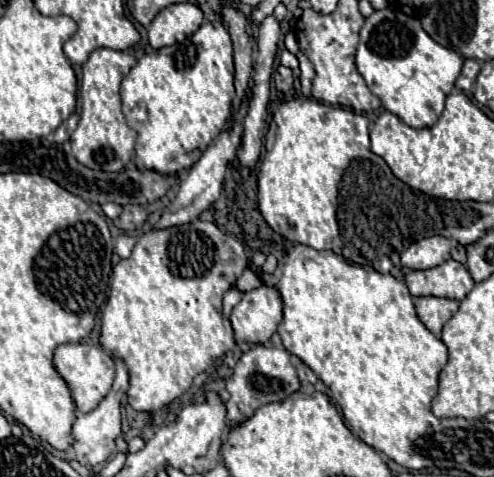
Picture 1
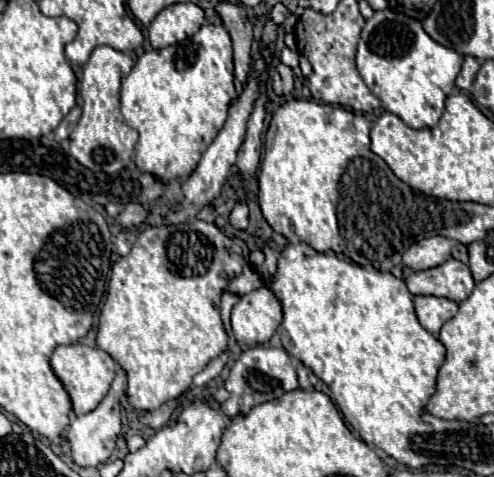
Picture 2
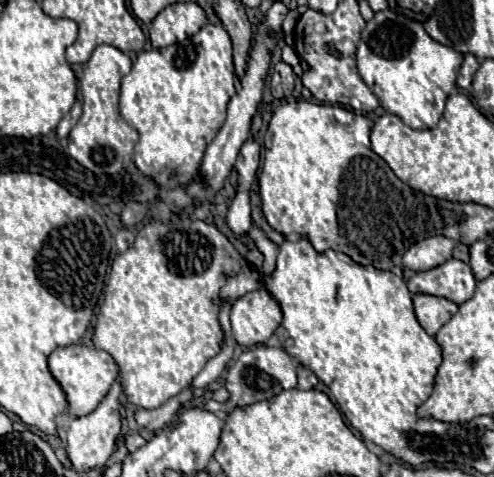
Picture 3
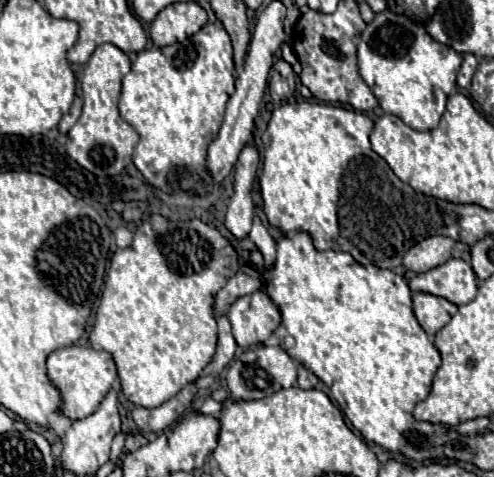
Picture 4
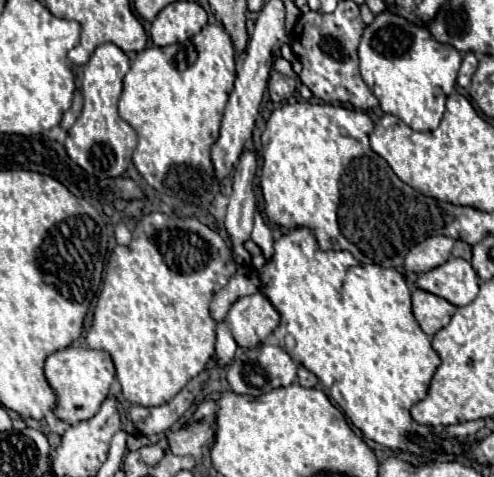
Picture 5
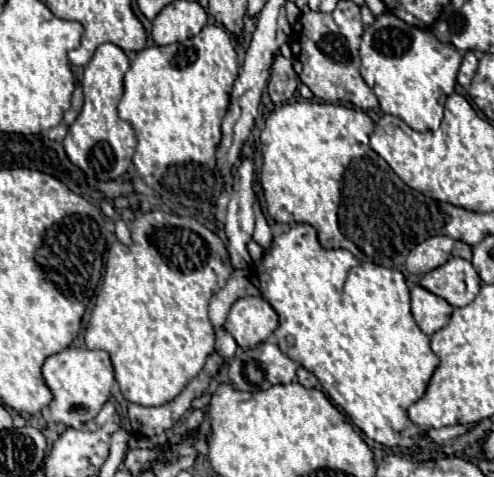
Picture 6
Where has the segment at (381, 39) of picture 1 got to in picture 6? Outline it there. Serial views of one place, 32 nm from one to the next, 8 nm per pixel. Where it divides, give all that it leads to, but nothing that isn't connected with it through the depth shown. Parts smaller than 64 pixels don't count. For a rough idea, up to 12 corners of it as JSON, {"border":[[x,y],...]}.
{"border":[[384,12],[362,78],[384,114],[440,126],[462,54]]}

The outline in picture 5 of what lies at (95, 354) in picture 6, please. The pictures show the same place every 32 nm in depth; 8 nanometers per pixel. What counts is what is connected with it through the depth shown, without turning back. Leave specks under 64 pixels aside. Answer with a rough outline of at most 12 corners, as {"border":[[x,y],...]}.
{"border":[[68,346],[46,358],[54,416],[78,424],[116,378],[108,352]]}

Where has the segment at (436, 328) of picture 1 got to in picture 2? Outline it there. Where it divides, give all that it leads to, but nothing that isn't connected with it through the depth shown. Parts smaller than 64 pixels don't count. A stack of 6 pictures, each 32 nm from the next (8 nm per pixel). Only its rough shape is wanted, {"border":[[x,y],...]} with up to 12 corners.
{"border":[[414,296],[416,316],[432,336],[458,312],[456,302]]}

